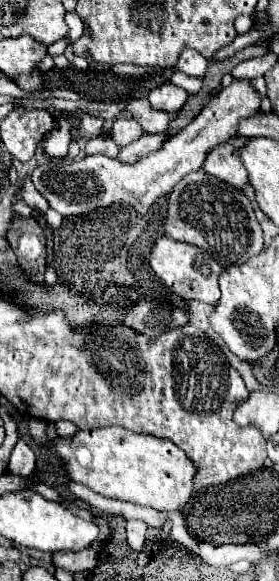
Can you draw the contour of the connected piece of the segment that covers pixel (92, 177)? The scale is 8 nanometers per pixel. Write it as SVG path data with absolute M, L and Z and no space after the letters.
M237 79L229 87L221 89L219 95L211 97L203 111L185 129L173 135L161 149L149 153L147 157L141 157L135 163L123 163L105 155L89 155L71 163L47 161L33 171L31 181L35 189L49 201L51 209L59 211L63 217L83 215L111 205L125 205L139 217L143 217L159 197L165 197L169 195L169 191L173 191L175 183L181 177L201 169L205 155L211 149L231 141L237 135L239 121L257 113L259 105L261 99L251 87L251 81Z

